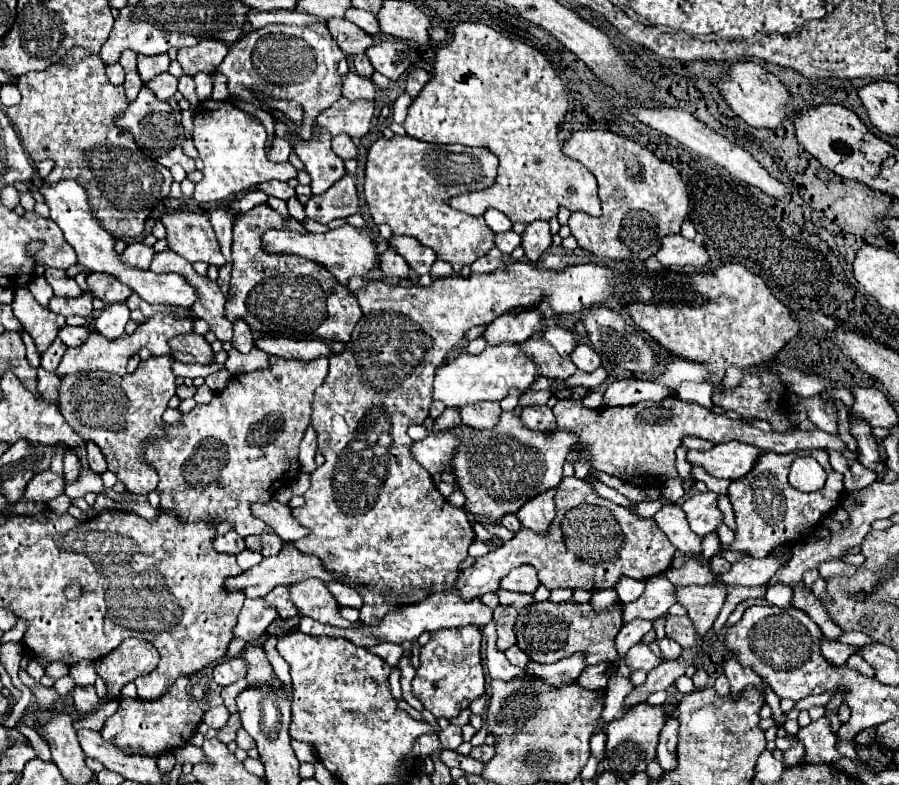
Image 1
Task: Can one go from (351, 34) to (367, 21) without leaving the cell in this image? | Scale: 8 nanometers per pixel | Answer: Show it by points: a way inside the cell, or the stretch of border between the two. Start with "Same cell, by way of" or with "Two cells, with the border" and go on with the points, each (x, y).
Two cells, with the border (345, 18), (351, 21), (351, 23), (357, 25), (357, 27), (360, 27), (363, 31), (365, 31), (366, 34), (372, 35), (376, 39)

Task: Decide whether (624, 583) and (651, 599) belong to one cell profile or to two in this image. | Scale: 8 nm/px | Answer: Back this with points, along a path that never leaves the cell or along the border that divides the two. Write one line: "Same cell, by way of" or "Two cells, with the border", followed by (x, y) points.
Two cells, with the border (622, 604), (632, 603), (633, 601), (639, 599), (639, 597), (641, 597), (641, 595), (644, 593), (644, 590), (646, 589), (646, 580)

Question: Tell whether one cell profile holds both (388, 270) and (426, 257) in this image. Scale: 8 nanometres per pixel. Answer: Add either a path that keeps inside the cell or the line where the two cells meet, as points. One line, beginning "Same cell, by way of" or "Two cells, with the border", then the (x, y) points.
Two cells, with the border (390, 244), (398, 251), (398, 254), (401, 255), (403, 259), (405, 259), (406, 264), (409, 265), (410, 269)

